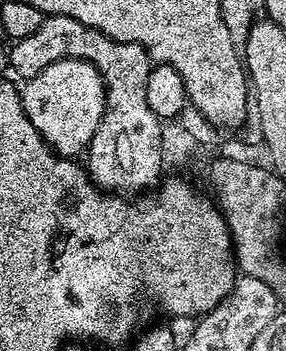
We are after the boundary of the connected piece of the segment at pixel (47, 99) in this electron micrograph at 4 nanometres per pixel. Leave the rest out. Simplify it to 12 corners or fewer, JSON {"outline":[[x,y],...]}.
{"outline":[[59,59],[19,92],[54,153],[77,159],[103,119],[106,83]]}

